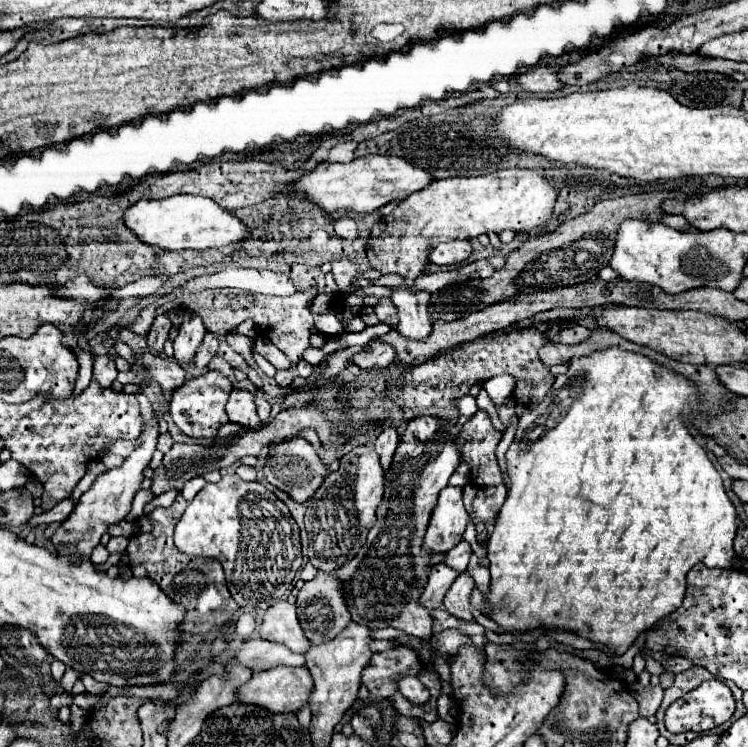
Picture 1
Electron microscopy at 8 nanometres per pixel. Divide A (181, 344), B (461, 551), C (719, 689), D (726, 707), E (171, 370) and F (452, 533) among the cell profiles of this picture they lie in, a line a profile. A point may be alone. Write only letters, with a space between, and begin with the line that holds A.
A
B
C D
E
F

